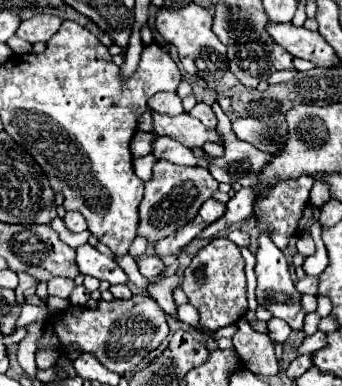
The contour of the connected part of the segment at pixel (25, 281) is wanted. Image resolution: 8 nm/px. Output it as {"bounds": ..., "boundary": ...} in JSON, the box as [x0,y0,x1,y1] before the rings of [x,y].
{"bounds":[16,272,36,307],"boundary":[[[18,272],[18,278],[20,278],[20,284],[18,284],[18,288],[16,288],[16,302],[18,306],[22,307],[25,301],[24,292],[26,292],[30,286],[34,286],[36,280],[34,280],[30,274],[26,274],[26,272]]]}

